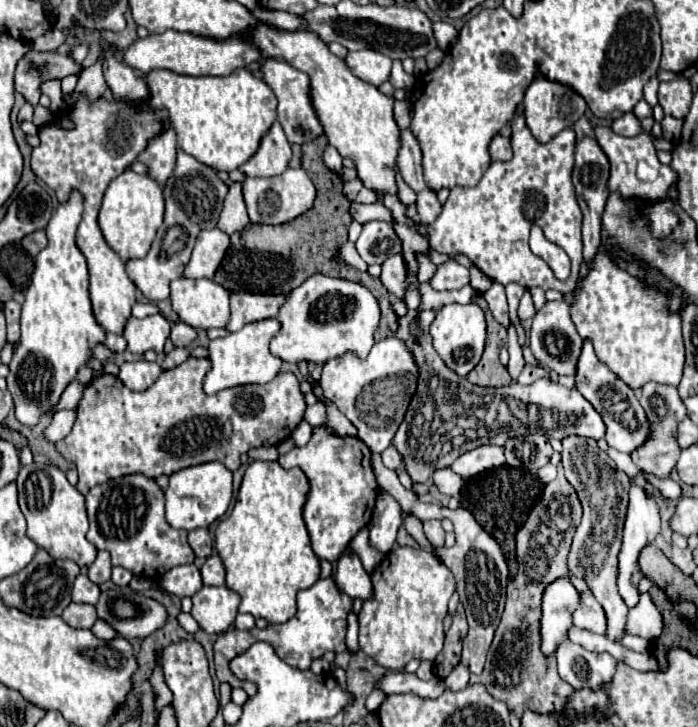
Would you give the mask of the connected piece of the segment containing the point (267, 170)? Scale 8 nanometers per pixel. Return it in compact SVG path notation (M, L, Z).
M275 121L271 129L263 135L257 153L239 169L247 177L271 177L283 173L287 169L289 159L291 159L291 145L285 139L281 125Z

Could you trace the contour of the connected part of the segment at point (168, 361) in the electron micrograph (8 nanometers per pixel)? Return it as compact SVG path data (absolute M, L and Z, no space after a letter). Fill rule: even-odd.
M173 349L173 351L165 357L165 361L161 363L161 367L163 367L163 369L177 367L177 365L181 365L189 355L191 355L191 353L189 353L189 349Z

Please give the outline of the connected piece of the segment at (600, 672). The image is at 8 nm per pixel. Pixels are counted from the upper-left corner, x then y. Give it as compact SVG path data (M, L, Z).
M565 641L557 649L557 667L563 681L567 681L575 691L579 689L601 689L617 671L617 661L609 653L593 653Z

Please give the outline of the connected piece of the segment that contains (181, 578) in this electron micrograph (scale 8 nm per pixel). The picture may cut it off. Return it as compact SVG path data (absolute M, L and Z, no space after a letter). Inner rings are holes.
M193 563L187 565L177 565L173 569L169 569L159 583L165 591L169 591L171 595L177 597L191 597L195 591L199 591L203 587L201 583L201 573Z

